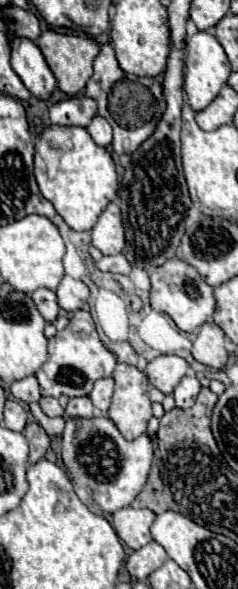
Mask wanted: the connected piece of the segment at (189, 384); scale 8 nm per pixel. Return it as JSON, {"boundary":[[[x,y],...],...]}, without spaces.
{"boundary":[[[186,375],[174,389],[176,407],[180,407],[180,409],[192,407],[196,397],[198,397],[198,391],[200,391],[200,383],[198,383],[196,375]]]}

